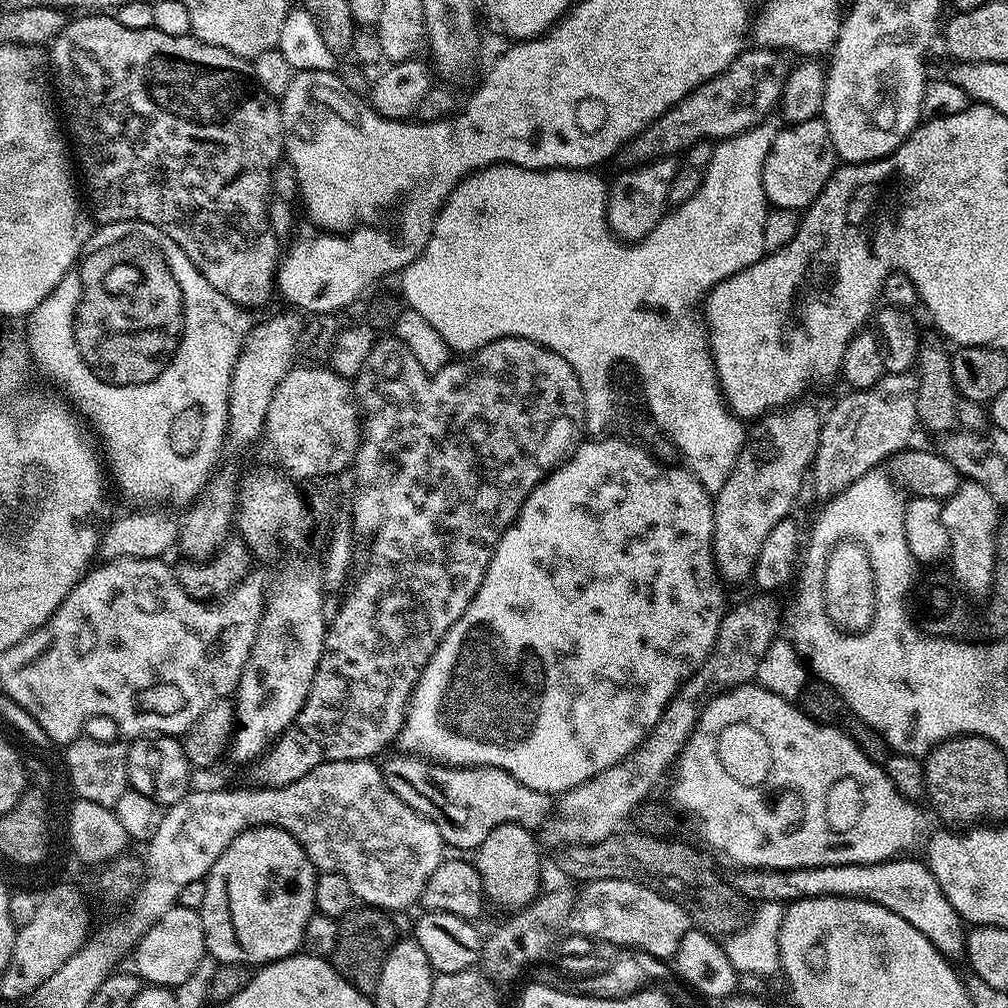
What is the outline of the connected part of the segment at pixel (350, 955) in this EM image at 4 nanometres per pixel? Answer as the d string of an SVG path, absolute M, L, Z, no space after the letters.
M357 906L351 908L340 919L338 926L338 946L334 946L330 957L330 963L354 986L359 992L375 994L378 990L378 978L382 978L382 966L386 962L386 954L396 944L398 933L392 922L393 917L383 908L369 908Z

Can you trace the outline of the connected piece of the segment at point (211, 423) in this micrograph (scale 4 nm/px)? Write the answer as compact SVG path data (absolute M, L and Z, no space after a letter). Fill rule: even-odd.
M123 220L117 224L97 227L76 260L76 265L64 275L62 282L58 282L56 289L35 310L28 313L26 343L35 371L39 375L41 372L46 379L57 384L55 387L63 393L68 403L87 421L91 431L98 437L107 471L115 487L116 484L120 487L121 494L128 500L137 500L137 505L140 506L156 506L164 502L160 500L173 500L176 504L188 506L209 485L209 480L221 463L222 453L226 447L224 435L228 429L228 399L232 371L240 347L244 345L244 338L250 331L250 324L244 321L243 315L245 316L245 313L238 310L237 305L232 304L230 298L226 298L226 294L218 294L218 290L214 290L214 286L210 286L206 278L202 278L194 262L186 258L186 254L176 245L174 238L162 234L158 226L150 226L141 220Z

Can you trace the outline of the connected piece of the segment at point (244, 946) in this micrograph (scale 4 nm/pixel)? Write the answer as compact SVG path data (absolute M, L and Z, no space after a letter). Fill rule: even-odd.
M251 828L234 838L214 862L204 885L206 899L198 909L205 930L207 955L220 964L263 966L285 960L301 951L306 922L316 911L314 886L318 869L310 862L306 850L286 830L281 828Z

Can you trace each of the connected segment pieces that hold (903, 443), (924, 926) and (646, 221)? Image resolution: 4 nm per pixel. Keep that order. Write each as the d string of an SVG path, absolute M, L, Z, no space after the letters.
M885 373L874 386L866 390L850 390L823 415L818 440L818 450L810 469L810 486L812 484L819 499L832 499L846 486L858 478L879 467L880 462L889 461L911 443L910 438L917 428L917 380L913 373Z
M893 858L880 864L831 864L810 866L798 870L770 870L769 868L746 868L735 873L730 883L749 901L773 900L779 904L819 896L849 896L869 900L872 904L894 910L898 918L906 918L914 930L926 934L930 942L949 958L964 956L965 921L960 919L958 910L950 906L950 898L942 894L938 878L923 859Z
M671 156L649 160L647 164L629 167L616 181L611 181L608 190L606 218L610 230L617 238L635 242L647 234L665 215L670 182L674 182L677 161Z

